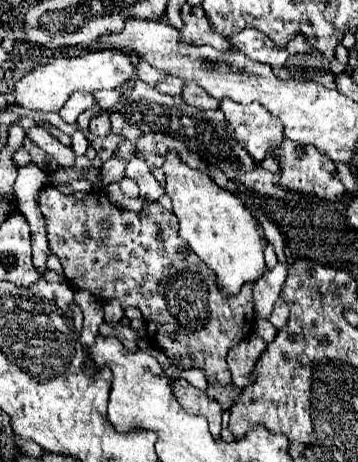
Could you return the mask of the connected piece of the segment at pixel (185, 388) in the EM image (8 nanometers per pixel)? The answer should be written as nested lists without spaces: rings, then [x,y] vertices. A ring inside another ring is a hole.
[[[176,378],[174,380],[174,392],[180,400],[180,404],[190,412],[190,414],[202,414],[208,418],[210,424],[210,432],[212,436],[220,436],[220,428],[222,428],[222,408],[216,400],[212,400],[204,390],[194,388],[190,382],[186,382],[184,378]]]

